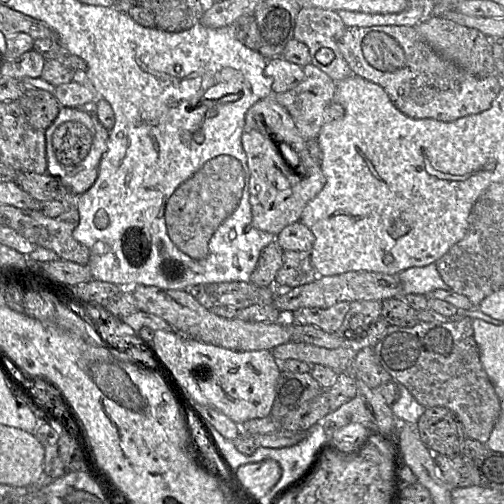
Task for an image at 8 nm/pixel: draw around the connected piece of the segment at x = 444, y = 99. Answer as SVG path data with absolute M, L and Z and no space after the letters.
M410 26L348 27L339 49L353 75L381 86L395 107L414 119L452 122L488 110L503 83L496 75L477 77L445 59Z

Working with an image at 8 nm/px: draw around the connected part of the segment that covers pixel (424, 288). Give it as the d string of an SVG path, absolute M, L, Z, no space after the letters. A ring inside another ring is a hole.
M436 263L406 269L399 273L399 278L402 282L403 298L409 294L430 295L438 289L451 290L441 278Z

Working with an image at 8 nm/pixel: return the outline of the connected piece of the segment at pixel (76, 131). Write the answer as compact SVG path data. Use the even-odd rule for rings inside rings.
M81 122L60 124L52 135L52 147L57 161L63 166L76 166L88 155L92 144L90 130Z

